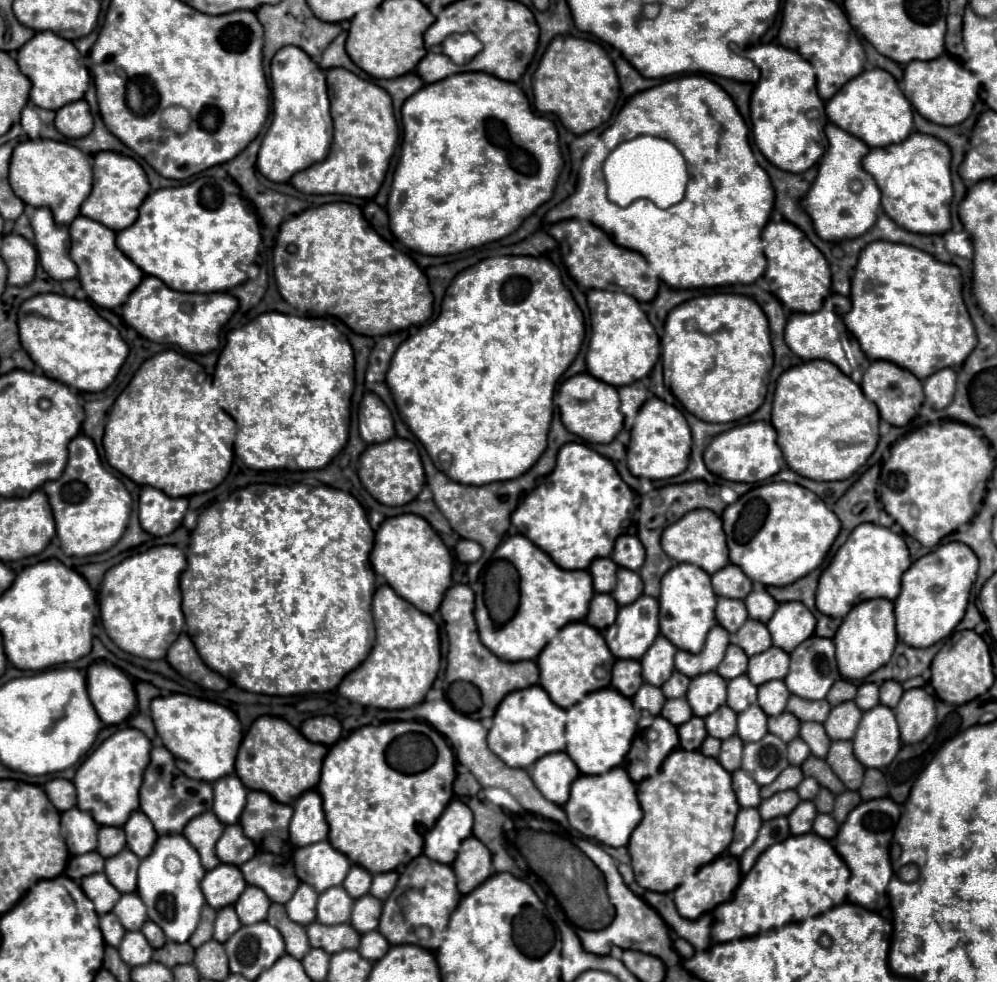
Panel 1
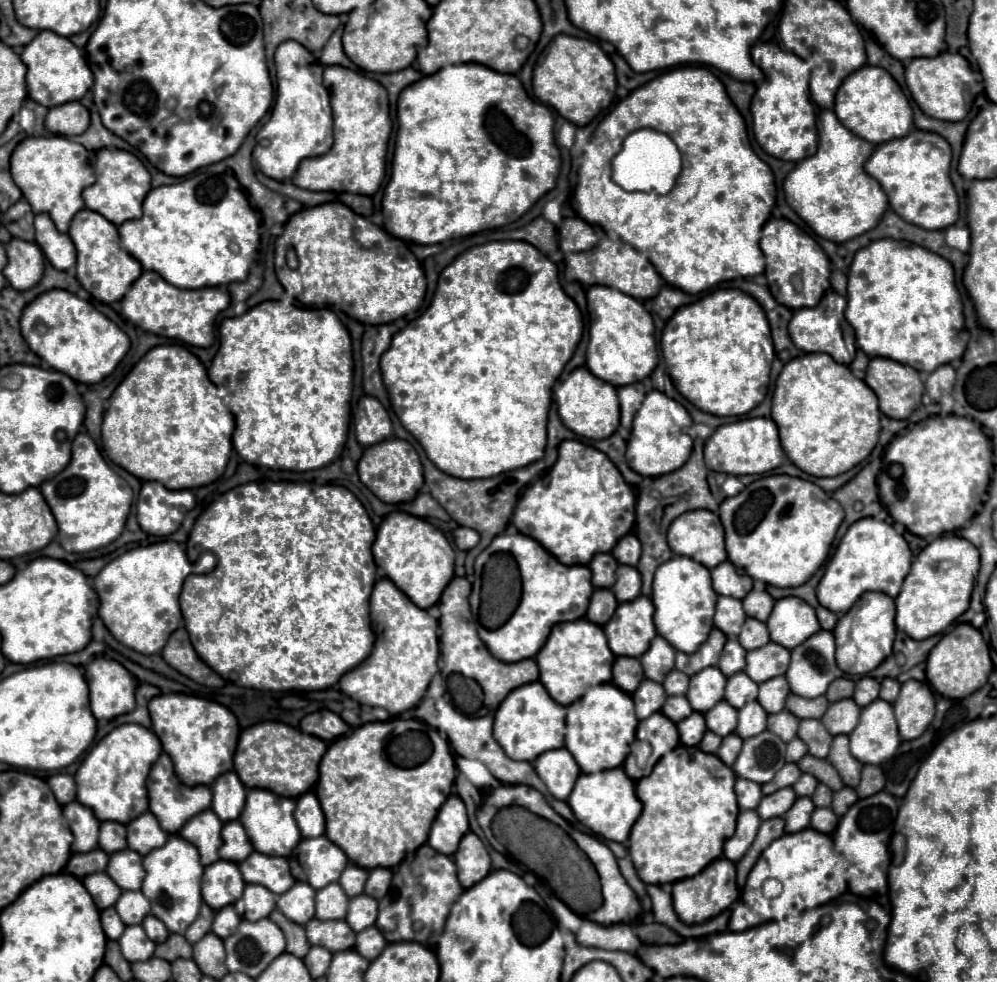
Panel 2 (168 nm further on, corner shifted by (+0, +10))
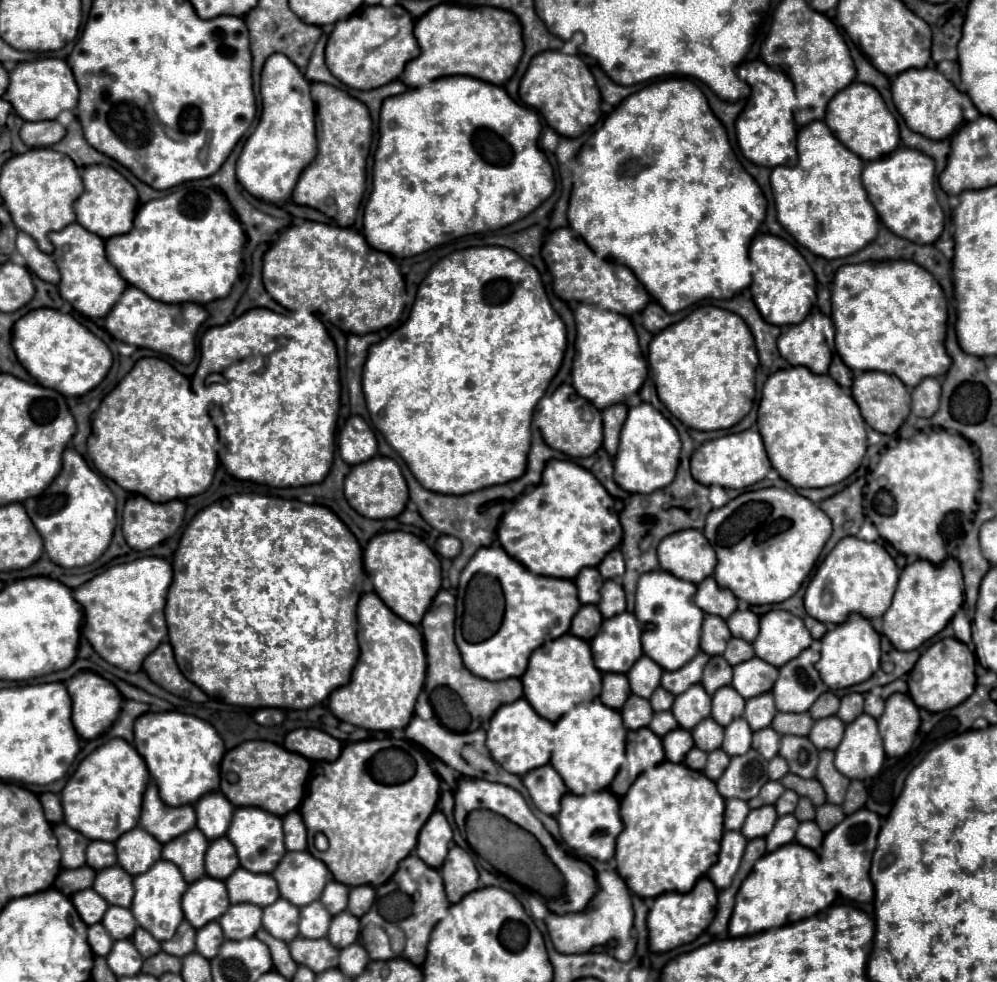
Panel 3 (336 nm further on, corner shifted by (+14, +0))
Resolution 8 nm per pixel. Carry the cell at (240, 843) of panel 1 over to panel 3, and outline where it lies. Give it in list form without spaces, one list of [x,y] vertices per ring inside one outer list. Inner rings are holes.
[[[227,837],[209,843],[209,851],[205,853],[205,871],[209,877],[225,881],[237,867],[239,867],[237,851]]]

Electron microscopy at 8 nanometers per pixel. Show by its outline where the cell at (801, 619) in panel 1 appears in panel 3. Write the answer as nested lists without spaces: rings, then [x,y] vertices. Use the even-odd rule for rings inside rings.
[[[769,611],[767,615],[761,617],[761,631],[753,643],[753,649],[755,649],[755,655],[759,659],[763,659],[765,663],[769,663],[773,667],[783,667],[787,661],[795,659],[811,643],[813,643],[813,637],[805,629],[805,625],[799,617],[795,617],[789,611]]]

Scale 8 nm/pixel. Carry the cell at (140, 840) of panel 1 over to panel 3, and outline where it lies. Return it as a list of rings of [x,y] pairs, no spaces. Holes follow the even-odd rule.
[[[141,827],[131,829],[115,841],[119,867],[123,867],[129,875],[145,873],[157,859],[161,859],[161,843],[153,839]]]

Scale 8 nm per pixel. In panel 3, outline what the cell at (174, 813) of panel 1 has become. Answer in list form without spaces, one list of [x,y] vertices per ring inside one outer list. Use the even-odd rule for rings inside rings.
[[[151,783],[143,797],[143,813],[139,825],[145,827],[159,843],[169,843],[177,835],[195,827],[195,811],[191,805],[169,807],[161,801],[155,783]]]

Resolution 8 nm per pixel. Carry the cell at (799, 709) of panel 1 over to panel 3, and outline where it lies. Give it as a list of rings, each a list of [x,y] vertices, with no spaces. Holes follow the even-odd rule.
[[[777,713],[771,727],[779,733],[779,735],[797,735],[797,737],[805,737],[809,735],[811,727],[813,727],[813,719],[809,713],[801,713],[801,715],[785,715],[785,713]]]

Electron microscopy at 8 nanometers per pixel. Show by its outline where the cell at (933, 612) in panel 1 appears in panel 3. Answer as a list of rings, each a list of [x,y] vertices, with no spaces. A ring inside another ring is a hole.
[[[919,559],[901,571],[897,591],[891,607],[883,615],[883,635],[899,651],[919,649],[925,641],[935,637],[951,617],[961,609],[963,603],[963,579],[957,559],[947,559],[941,567]]]

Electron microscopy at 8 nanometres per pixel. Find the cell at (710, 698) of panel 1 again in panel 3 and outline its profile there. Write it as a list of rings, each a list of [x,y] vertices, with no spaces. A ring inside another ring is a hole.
[[[693,685],[675,697],[671,713],[675,715],[681,729],[691,731],[699,721],[711,715],[711,697],[705,695],[705,689],[701,685]]]

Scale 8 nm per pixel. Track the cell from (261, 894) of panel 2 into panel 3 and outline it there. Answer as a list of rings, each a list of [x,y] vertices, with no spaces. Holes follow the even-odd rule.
[[[251,903],[231,905],[225,911],[223,919],[223,935],[225,939],[247,939],[253,937],[261,929],[261,907]]]

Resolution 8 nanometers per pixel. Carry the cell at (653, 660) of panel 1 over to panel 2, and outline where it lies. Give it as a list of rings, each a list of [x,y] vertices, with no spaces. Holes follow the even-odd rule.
[[[657,635],[649,649],[643,653],[641,657],[641,665],[645,671],[645,677],[651,681],[663,681],[663,677],[675,667],[675,649],[673,645],[663,639],[661,635]]]

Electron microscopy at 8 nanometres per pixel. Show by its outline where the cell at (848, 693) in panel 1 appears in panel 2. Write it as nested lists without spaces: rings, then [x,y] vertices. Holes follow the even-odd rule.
[[[839,677],[839,679],[835,679],[835,681],[831,683],[831,689],[827,689],[825,697],[827,697],[831,703],[835,703],[835,701],[839,701],[839,699],[843,699],[843,697],[851,697],[851,695],[853,695],[853,687],[855,687],[855,683],[853,683],[851,679]]]

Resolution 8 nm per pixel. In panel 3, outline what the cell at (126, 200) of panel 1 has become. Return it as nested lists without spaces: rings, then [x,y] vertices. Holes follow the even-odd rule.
[[[91,165],[83,169],[83,195],[75,201],[77,223],[81,223],[87,231],[101,235],[101,239],[109,239],[113,235],[125,235],[133,227],[135,211],[139,207],[135,187],[115,169],[105,165]]]

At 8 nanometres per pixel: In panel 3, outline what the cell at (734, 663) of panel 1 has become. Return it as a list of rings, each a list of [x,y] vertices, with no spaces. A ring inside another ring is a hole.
[[[715,655],[715,657],[709,659],[709,663],[707,663],[705,671],[703,671],[701,685],[705,687],[705,691],[709,695],[713,695],[717,689],[721,689],[721,687],[725,687],[725,685],[731,683],[731,675],[733,675],[731,665],[723,657]]]

